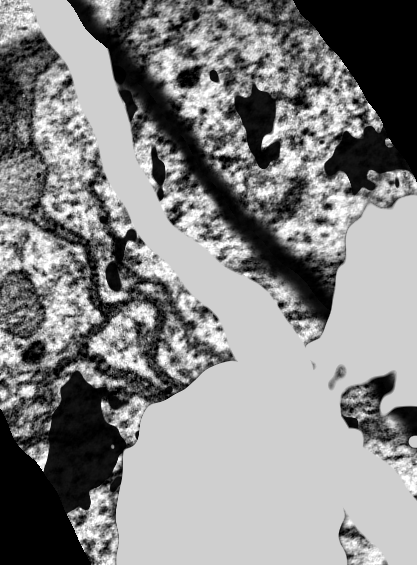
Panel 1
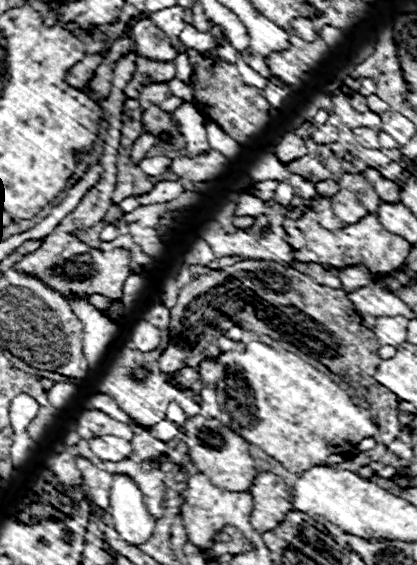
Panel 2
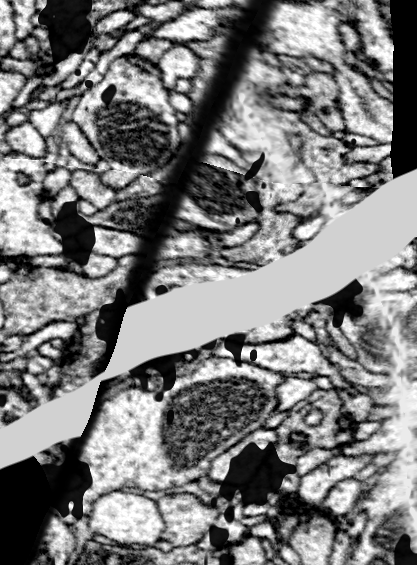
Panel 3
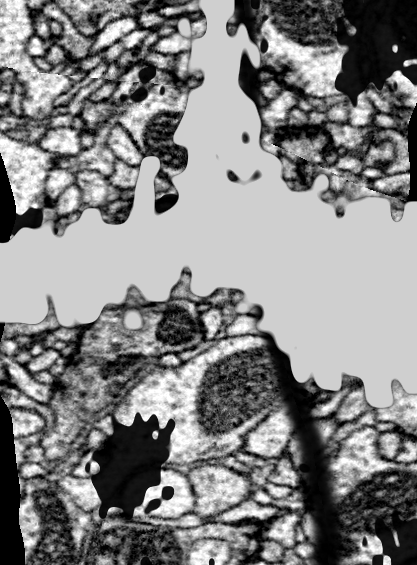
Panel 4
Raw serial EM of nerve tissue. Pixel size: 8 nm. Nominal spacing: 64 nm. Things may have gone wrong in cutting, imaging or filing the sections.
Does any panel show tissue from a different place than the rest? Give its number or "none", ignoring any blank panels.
1

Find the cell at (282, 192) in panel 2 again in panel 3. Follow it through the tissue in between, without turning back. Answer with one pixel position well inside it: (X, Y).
(103, 241)

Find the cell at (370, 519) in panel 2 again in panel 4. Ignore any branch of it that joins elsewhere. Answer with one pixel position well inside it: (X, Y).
(152, 494)

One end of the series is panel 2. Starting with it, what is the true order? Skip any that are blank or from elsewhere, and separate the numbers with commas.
2, 3, 4

